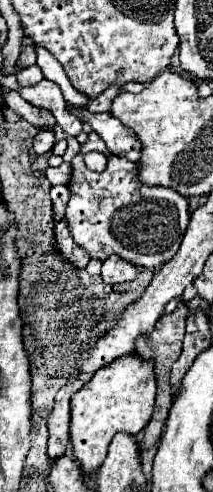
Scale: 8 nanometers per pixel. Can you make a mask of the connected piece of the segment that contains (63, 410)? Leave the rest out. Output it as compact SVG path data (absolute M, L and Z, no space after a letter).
M79 378L67 382L55 396L53 412L47 418L49 428L49 458L55 460L65 454L69 446L69 400L83 386Z

